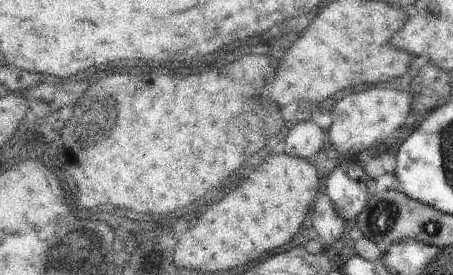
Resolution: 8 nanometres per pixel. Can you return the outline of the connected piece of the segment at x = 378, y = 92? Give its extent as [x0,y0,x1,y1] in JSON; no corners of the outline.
[326,87,412,159]

